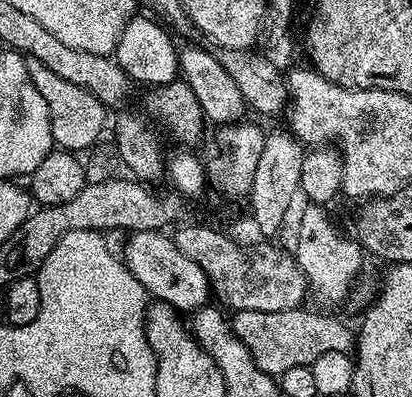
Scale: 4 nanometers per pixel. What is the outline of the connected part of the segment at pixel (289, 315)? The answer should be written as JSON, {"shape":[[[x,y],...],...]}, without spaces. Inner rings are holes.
{"shape":[[[301,307],[298,309],[287,309],[286,311],[246,311],[238,310],[231,314],[232,330],[234,335],[238,335],[238,339],[246,347],[246,351],[250,351],[250,355],[258,367],[262,367],[262,371],[266,371],[271,377],[279,379],[283,373],[290,371],[290,367],[302,367],[303,365],[311,365],[314,359],[318,359],[318,355],[327,355],[330,351],[342,351],[351,354],[354,349],[354,333],[347,329],[342,322],[336,317],[331,317],[331,312],[320,311],[324,313],[315,313],[309,307]]]}

